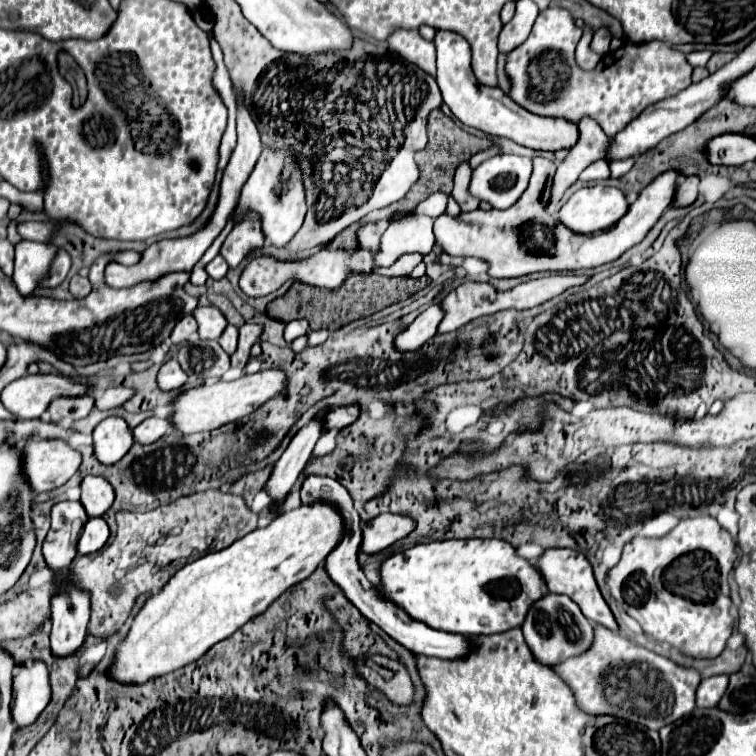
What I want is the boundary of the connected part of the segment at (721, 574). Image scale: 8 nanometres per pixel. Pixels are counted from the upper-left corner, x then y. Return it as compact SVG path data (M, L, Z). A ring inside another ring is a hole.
M697 516L681 520L667 536L643 538L635 536L625 544L621 560L609 570L607 586L617 604L633 616L645 634L657 642L667 642L679 648L685 656L715 658L723 652L727 638L733 632L733 616L729 612L729 572L735 562L735 542L727 530L711 516Z

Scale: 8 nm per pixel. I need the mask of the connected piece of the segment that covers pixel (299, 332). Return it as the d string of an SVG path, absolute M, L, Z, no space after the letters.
M291 320L291 322L287 322L287 326L285 326L285 340L293 342L295 338L305 336L307 328L309 328L309 324L305 320Z

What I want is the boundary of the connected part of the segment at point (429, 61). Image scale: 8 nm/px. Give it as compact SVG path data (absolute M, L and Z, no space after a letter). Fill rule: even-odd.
M397 30L389 36L387 42L391 50L403 56L407 62L435 76L435 46L433 42L423 40L417 30Z

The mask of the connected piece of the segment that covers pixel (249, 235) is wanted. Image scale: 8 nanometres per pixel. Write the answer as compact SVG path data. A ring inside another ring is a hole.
M245 212L241 222L237 222L229 232L229 236L225 238L219 256L223 256L225 262L231 268L235 268L247 256L249 250L261 248L263 242L265 236L261 230L261 218L257 218L257 214L253 212Z

